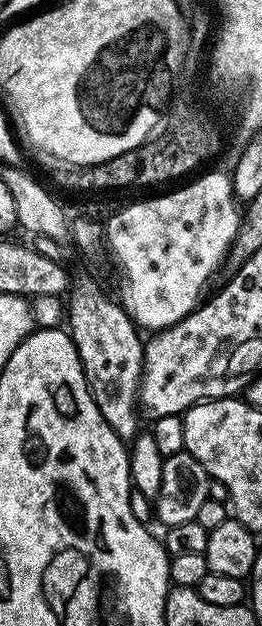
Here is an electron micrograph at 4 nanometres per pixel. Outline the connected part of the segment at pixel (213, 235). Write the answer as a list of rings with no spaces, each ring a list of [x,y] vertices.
[[[209,172],[206,176],[200,176],[193,178],[198,180],[190,179],[185,182],[190,184],[182,183],[177,186],[182,188],[177,188],[166,196],[137,200],[134,204],[127,205],[122,212],[115,213],[109,221],[104,221],[104,247],[107,249],[107,256],[109,252],[114,266],[117,267],[116,295],[119,303],[138,329],[146,333],[156,334],[175,326],[199,307],[201,291],[220,270],[221,263],[224,265],[228,261],[229,251],[239,234],[243,208],[233,193],[232,179],[221,172]]]

